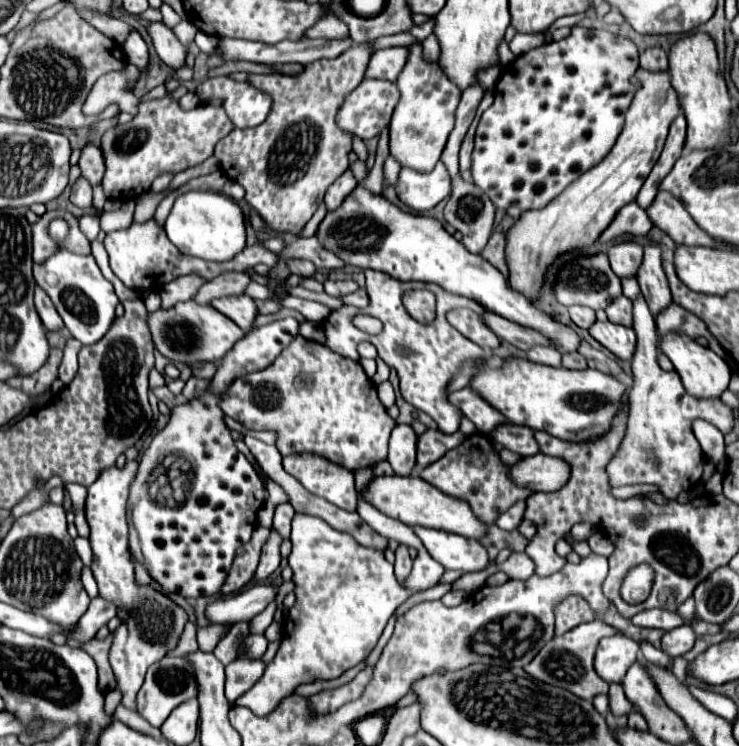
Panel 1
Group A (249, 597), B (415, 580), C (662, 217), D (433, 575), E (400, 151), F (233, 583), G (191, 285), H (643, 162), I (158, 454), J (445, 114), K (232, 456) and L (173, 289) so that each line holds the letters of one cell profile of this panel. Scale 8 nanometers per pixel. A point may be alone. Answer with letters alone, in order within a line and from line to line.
A
B D
C
E J
F
G L
H
I K

